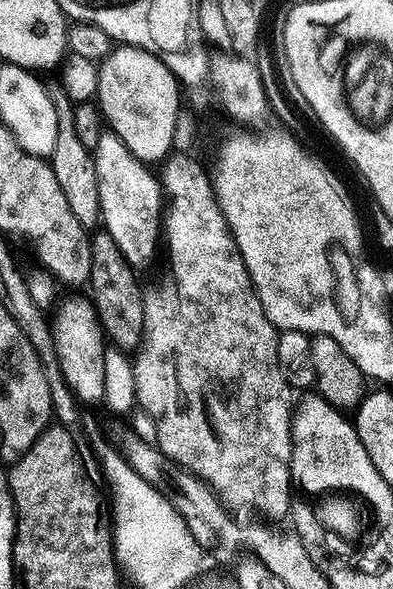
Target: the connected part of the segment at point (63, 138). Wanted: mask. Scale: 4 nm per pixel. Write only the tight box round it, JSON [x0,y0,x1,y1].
[47,79,100,229]

